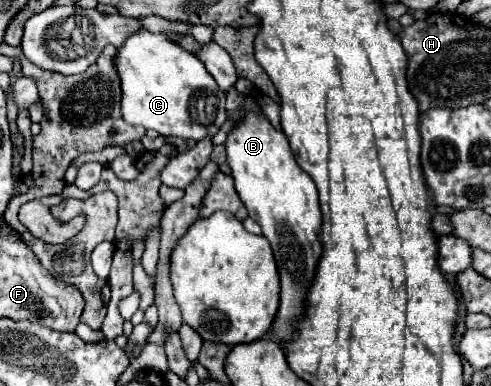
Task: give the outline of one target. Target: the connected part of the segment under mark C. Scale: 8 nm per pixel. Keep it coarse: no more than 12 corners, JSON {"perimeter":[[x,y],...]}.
{"perimeter":[[142,29],[116,53],[122,117],[200,141],[228,121],[194,53]]}

